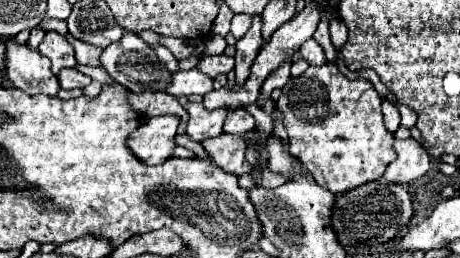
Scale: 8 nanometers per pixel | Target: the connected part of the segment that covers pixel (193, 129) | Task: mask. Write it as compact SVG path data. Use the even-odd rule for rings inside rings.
M190 102L184 108L188 112L186 134L194 142L202 142L206 138L214 138L222 134L222 124L226 120L226 108L206 110L204 104L190 104Z

